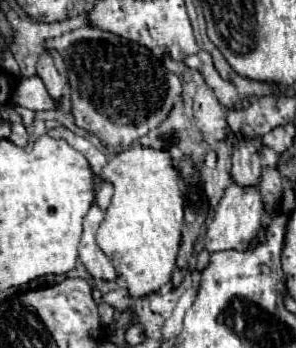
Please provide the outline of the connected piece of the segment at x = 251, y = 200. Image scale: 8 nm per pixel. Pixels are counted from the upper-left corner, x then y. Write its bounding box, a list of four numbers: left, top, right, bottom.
[205,185,265,253]

